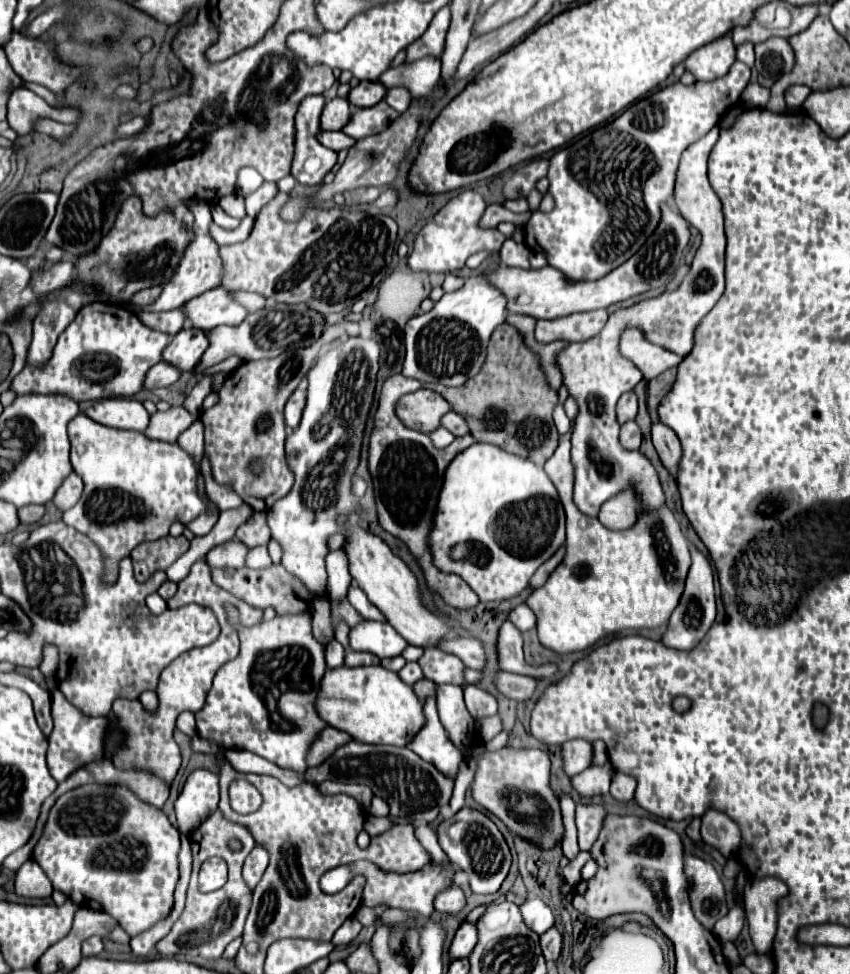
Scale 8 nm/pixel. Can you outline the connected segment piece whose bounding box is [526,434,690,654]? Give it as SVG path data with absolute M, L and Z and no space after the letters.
M568 434L560 438L544 470L562 498L566 514L566 558L550 574L548 582L536 588L526 600L538 618L542 646L558 654L584 654L612 634L666 626L684 592L684 580L690 568L688 542L674 514L662 508L660 512L644 514L636 522L634 510L638 500L630 490L602 504L598 520L606 528L596 518L582 514L572 500L574 470L570 464Z

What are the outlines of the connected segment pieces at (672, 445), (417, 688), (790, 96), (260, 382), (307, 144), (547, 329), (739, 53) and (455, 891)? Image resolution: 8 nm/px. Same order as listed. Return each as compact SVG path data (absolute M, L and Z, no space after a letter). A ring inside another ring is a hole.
M662 422L652 424L652 442L654 442L654 448L656 448L662 464L670 470L672 476L676 476L676 466L682 456L682 448L680 448L680 442L678 442L674 430L666 428L666 424L662 424Z
M424 678L424 680L420 680L418 684L414 684L412 688L414 688L414 692L418 694L418 698L420 698L422 702L426 700L426 696L430 696L430 694L434 694L434 692L436 692L436 684L434 684L432 680L426 680L426 678Z
M792 86L790 90L786 90L786 104L790 108L800 108L804 104L804 100L808 98L812 90L806 88L806 86Z
M320 344L282 352L270 360L242 362L218 390L218 404L204 410L200 420L206 428L206 454L212 464L212 476L218 484L230 486L254 512L266 512L276 500L286 496L294 484L294 476L284 458L284 404L296 390L304 374L318 356ZM262 458L264 472L260 478L248 470L250 460Z
M308 96L296 114L296 154L290 174L302 186L318 186L336 164L336 152L318 142L324 96Z
M606 310L580 312L556 320L538 320L536 340L538 342L554 342L554 340L584 342L596 336L604 328L606 320L608 320Z
M742 44L742 46L738 46L738 50L736 50L736 60L740 60L740 62L744 62L746 66L754 66L754 46L752 44Z
M456 884L446 886L442 892L436 894L434 898L434 908L438 912L446 912L446 914L456 914L464 908L464 894Z

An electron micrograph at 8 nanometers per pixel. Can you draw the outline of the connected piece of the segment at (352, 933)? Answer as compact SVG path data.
M352 916L350 920L346 920L346 924L342 924L340 928L338 928L338 932L334 934L334 938L332 938L332 942L336 944L336 946L342 946L342 944L350 944L356 936L358 936L358 932L360 932L360 928L362 928L362 924Z

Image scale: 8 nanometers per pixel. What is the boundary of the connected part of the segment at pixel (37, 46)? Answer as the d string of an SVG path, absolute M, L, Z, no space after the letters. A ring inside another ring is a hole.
M13 30L12 38L4 46L4 51L14 72L22 80L42 84L56 94L64 92L64 88L76 78L74 70L68 70L54 60L50 46L39 40L31 40L18 31Z

